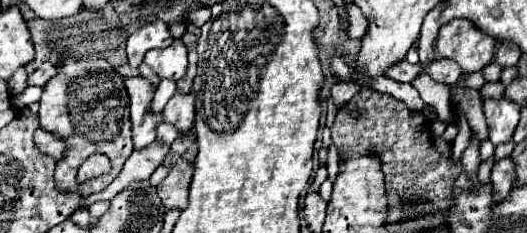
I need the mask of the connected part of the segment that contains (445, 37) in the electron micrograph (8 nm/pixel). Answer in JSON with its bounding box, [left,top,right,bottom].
[436,19,496,73]

